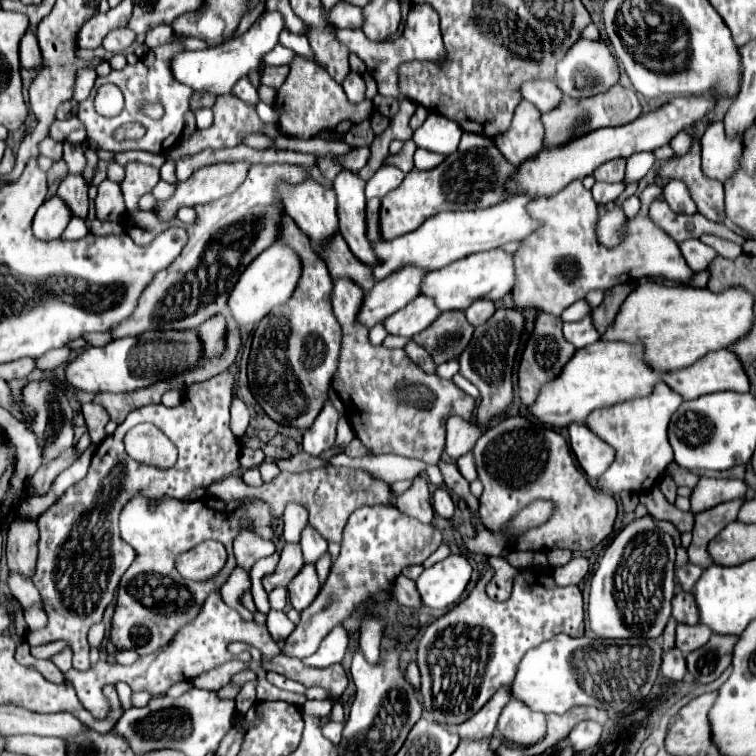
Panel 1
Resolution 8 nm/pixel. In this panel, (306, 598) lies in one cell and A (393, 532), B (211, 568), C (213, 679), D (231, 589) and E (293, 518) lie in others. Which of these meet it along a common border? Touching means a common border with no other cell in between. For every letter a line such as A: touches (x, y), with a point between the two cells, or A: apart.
A: touches (311, 602)
B: apart
C: apart
D: apart
E: apart

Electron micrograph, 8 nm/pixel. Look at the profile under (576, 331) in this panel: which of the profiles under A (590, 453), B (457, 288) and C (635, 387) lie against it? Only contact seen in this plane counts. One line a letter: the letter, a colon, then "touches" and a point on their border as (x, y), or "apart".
A: apart
B: apart
C: touches (589, 344)

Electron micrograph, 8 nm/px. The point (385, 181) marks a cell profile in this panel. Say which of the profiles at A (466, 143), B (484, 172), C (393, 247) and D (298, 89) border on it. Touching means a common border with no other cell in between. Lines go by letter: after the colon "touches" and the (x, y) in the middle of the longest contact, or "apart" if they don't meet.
A: apart
B: touches (395, 188)
C: apart
D: apart

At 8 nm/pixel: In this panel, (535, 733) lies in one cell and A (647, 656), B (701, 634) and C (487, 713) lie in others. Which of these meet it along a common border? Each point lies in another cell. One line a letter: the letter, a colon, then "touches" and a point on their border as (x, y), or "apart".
A: touches (528, 705)
B: apart
C: touches (500, 713)

